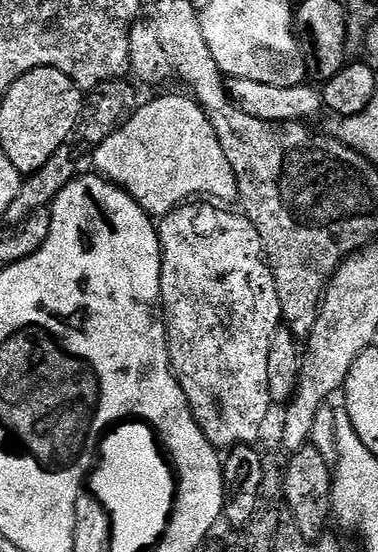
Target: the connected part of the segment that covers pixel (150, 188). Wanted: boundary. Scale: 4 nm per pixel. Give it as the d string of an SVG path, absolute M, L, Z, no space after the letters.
M163 95L160 99L155 99L152 103L147 103L143 108L141 107L142 106L140 106L138 110L136 110L134 114L132 114L130 118L120 126L118 131L113 132L109 138L103 140L102 143L98 144L98 146L94 148L95 163L99 166L96 167L98 174L102 175L104 179L115 183L116 186L123 188L124 191L129 192L129 194L141 205L141 209L146 211L147 214L152 217L168 215L168 213L175 210L176 207L184 206L188 201L194 200L191 199L194 195L212 195L213 198L220 199L220 201L215 200L220 204L231 203L233 201L236 202L236 200L239 199L239 186L235 183L235 174L233 173L233 169L229 165L229 161L225 161L225 153L217 141L217 133L211 124L211 116L203 110L198 98L195 100L186 99L183 95Z

